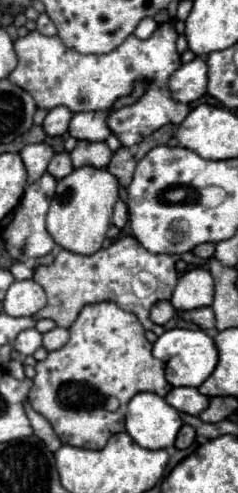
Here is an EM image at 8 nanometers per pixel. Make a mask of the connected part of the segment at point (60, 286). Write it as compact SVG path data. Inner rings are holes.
M127 235L121 239L115 239L111 243L111 247L107 249L99 249L93 255L75 255L69 251L61 251L55 261L47 267L37 267L33 281L39 283L45 293L47 293L47 305L33 315L35 321L39 319L51 319L57 323L57 327L69 329L71 323L77 319L79 311L89 305L89 303L101 303L101 301L111 301L117 303L121 309L135 313L137 319L141 321L141 325L147 331L153 331L155 335L161 335L165 329L161 325L151 323L149 319L149 309L153 307L153 303L163 301L163 299L171 299L171 293L177 285L177 271L175 271L175 263L183 259L190 265L205 265L209 261L199 259L193 253L183 253L183 255L153 255L147 253L147 249L143 249L139 245L139 241L135 241L135 237ZM139 271L149 271L157 277L159 287L155 291L155 295L149 295L147 299L135 299L133 291L131 291L131 279L139 273Z

